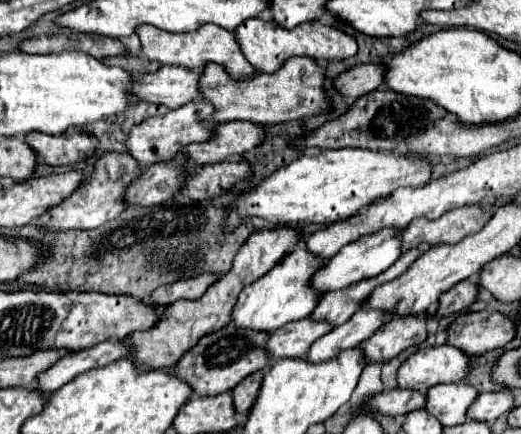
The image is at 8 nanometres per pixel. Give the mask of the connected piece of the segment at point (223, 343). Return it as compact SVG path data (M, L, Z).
M229 323L221 331L205 335L195 347L191 347L191 351L183 355L183 359L179 359L179 363L173 369L169 369L169 373L173 377L183 379L199 397L211 397L217 393L231 391L231 387L235 387L249 373L259 371L269 363L269 355L265 351L267 337L267 333L237 329Z

